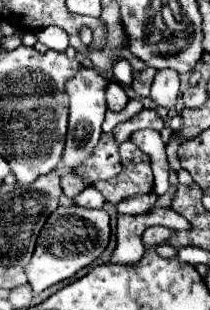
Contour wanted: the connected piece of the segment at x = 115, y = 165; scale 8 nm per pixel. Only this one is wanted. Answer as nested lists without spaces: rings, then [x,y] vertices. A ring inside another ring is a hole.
[[[103,134],[97,144],[97,152],[93,152],[93,160],[81,164],[81,168],[77,168],[77,174],[89,178],[91,182],[97,182],[115,178],[121,170],[123,166],[119,158],[119,144],[113,134]]]

